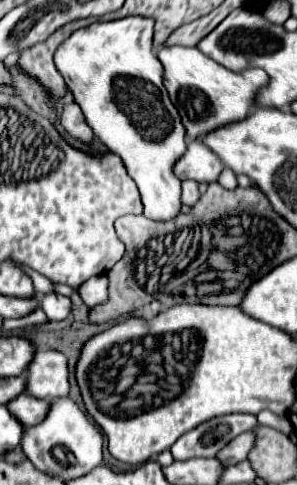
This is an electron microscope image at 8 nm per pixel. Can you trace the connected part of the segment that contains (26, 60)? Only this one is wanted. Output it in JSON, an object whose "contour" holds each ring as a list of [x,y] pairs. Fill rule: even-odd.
{"contour":[[[85,18],[81,22],[73,22],[73,24],[65,24],[63,28],[59,28],[53,36],[49,36],[47,42],[41,42],[33,48],[29,48],[27,52],[23,52],[19,64],[21,68],[25,68],[31,76],[35,76],[45,88],[51,90],[53,96],[63,96],[67,92],[65,80],[63,76],[57,72],[55,64],[53,64],[53,52],[57,50],[57,46],[75,30],[79,30],[81,26],[91,24],[93,18]]]}

